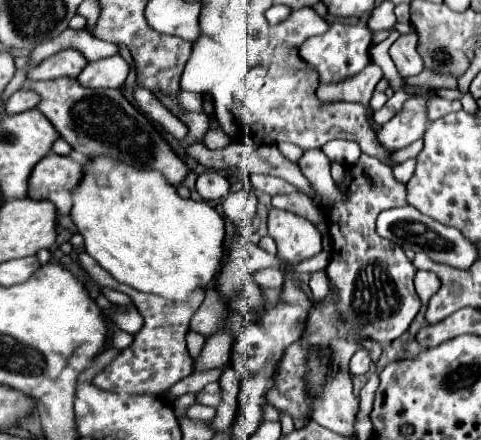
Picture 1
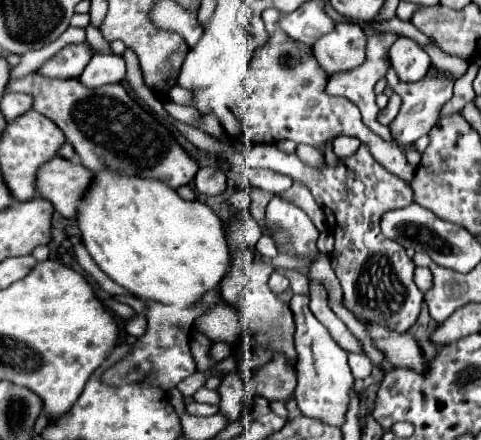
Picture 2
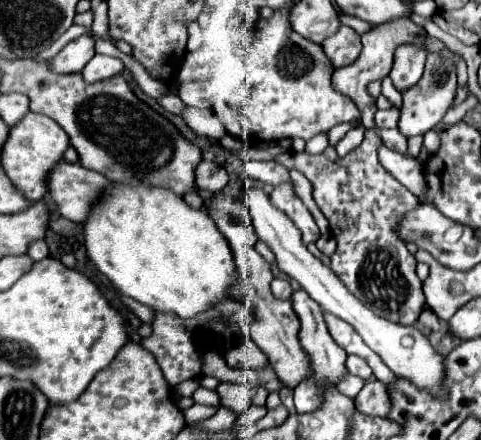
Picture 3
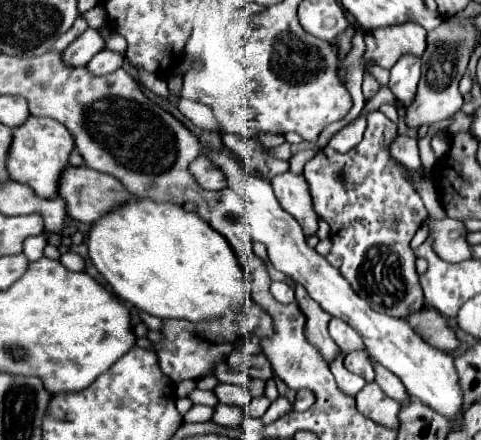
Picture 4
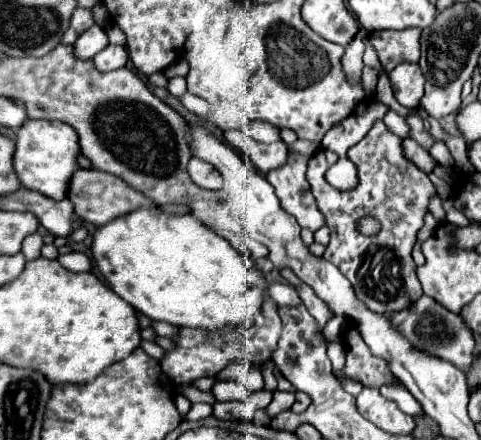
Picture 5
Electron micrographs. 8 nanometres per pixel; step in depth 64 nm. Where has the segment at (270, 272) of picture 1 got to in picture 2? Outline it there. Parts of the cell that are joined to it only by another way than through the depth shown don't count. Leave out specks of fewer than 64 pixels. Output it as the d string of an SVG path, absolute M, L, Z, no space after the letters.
M274 272L274 274L270 276L270 280L268 280L268 286L272 288L272 292L282 294L282 292L288 290L288 278L282 276L282 274L278 274L278 272Z

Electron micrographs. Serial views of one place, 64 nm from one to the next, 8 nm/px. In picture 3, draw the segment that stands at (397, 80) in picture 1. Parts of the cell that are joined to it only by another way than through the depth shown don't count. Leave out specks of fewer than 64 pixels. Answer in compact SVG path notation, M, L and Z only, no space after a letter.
M428 52L424 76L418 80L418 84L416 84L416 88L412 88L412 92L404 92L404 104L400 110L398 130L406 138L428 132L452 108L454 98L456 98L456 88L458 88L458 84L456 84L456 60L454 58L442 58L438 52Z

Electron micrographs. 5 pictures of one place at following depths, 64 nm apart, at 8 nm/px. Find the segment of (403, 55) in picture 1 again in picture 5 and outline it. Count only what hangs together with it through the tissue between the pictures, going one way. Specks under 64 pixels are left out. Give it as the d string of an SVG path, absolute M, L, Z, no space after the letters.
M398 64L390 72L394 98L408 108L416 108L424 96L424 76L418 64Z

